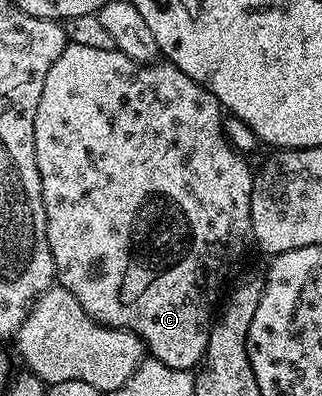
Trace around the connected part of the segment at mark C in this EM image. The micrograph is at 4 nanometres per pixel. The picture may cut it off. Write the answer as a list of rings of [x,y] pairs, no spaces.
[[[68,43],[57,55],[53,67],[49,67],[49,75],[45,75],[45,87],[41,87],[41,103],[37,103],[37,115],[35,116],[35,126],[33,135],[35,136],[35,158],[37,159],[37,171],[41,179],[41,191],[43,192],[43,206],[45,207],[45,219],[47,220],[47,238],[49,239],[49,251],[53,255],[55,264],[55,276],[58,284],[63,285],[71,292],[73,299],[81,303],[81,307],[91,316],[92,319],[99,322],[100,325],[107,325],[111,329],[127,329],[130,333],[136,333],[143,341],[146,352],[154,360],[165,363],[165,367],[170,369],[190,369],[194,370],[202,362],[207,344],[209,343],[209,331],[213,314],[216,312],[217,304],[215,300],[219,297],[219,288],[223,285],[223,276],[231,269],[231,264],[246,251],[252,244],[251,223],[250,223],[250,197],[253,169],[247,166],[248,159],[244,154],[234,148],[228,141],[223,125],[225,120],[224,110],[215,98],[205,87],[201,87],[185,71],[181,71],[176,65],[170,63],[152,63],[150,65],[139,65],[133,59],[129,59],[125,53],[120,53],[118,49],[98,49],[97,47],[81,47]]]

